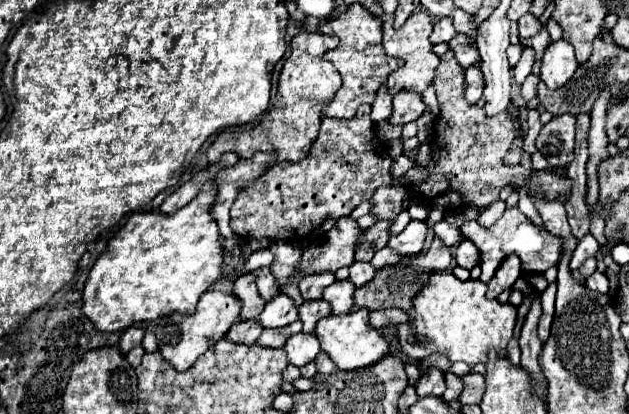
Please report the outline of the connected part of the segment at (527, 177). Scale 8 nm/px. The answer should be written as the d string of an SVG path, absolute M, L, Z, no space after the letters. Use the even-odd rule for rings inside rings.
M449 48L441 56L441 64L437 68L437 78L433 82L437 100L439 100L439 116L433 122L431 130L431 160L425 166L413 164L407 174L403 174L401 184L389 184L379 186L373 194L371 202L371 214L377 220L393 220L399 212L405 210L403 200L421 200L429 208L447 210L447 204L451 208L477 208L485 210L489 204L499 200L499 192L503 186L513 184L513 188L521 188L529 192L529 186L537 184L537 190L545 194L545 198L553 198L561 204L565 204L571 196L573 182L565 176L549 174L543 170L525 170L525 166L505 166L503 156L511 148L513 138L519 132L519 126L513 122L509 110L503 110L501 114L487 116L485 110L481 110L475 104L469 104L465 100L465 70L459 66L459 62L453 56L453 50ZM447 194L457 194L451 200L445 200Z

